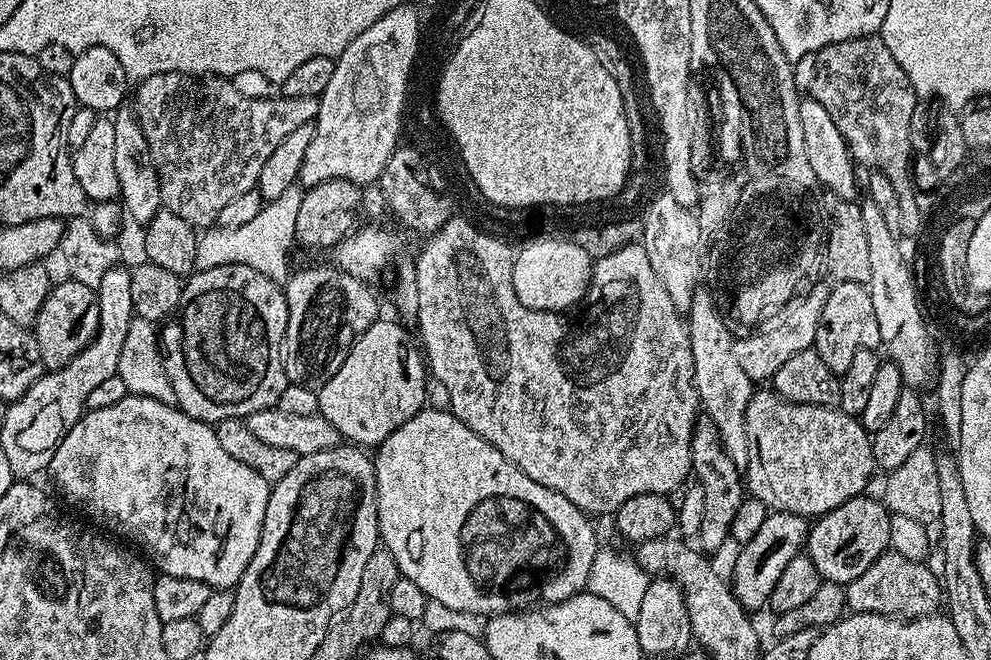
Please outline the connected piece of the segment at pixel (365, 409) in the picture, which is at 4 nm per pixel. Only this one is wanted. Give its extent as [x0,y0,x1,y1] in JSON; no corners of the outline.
[318,318,430,446]

